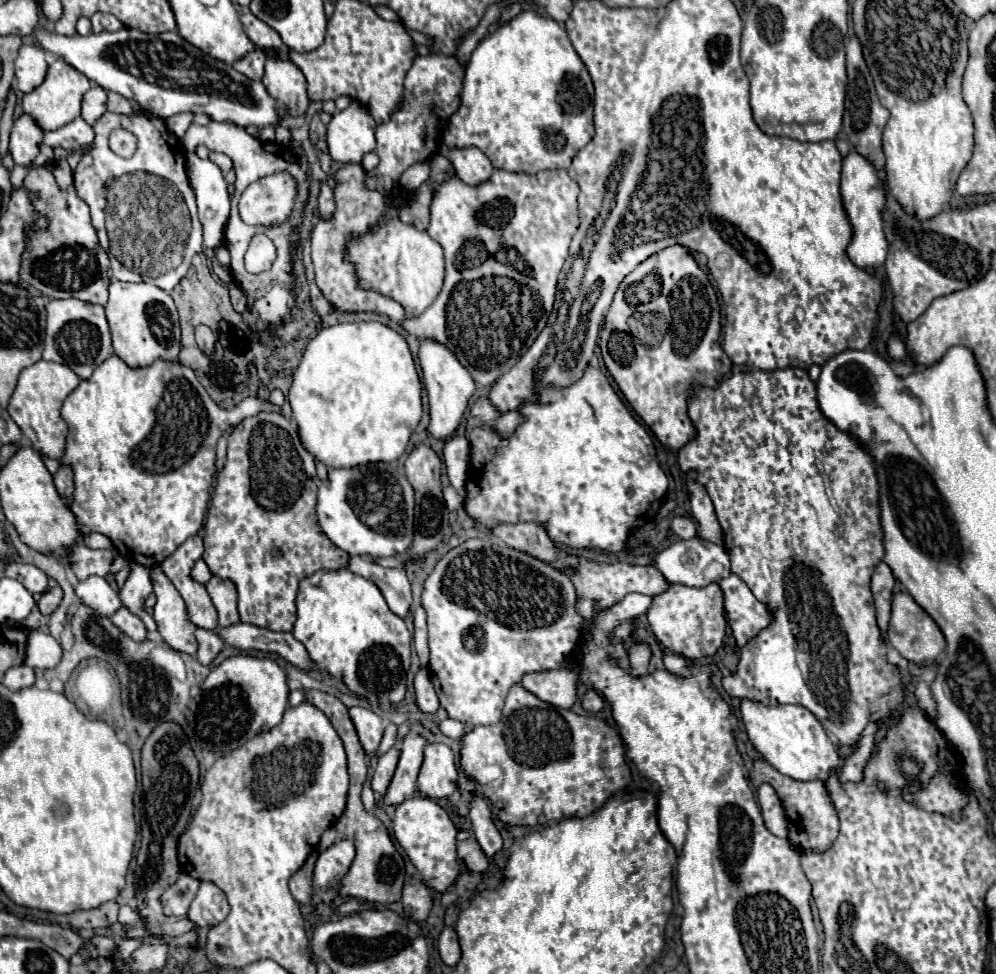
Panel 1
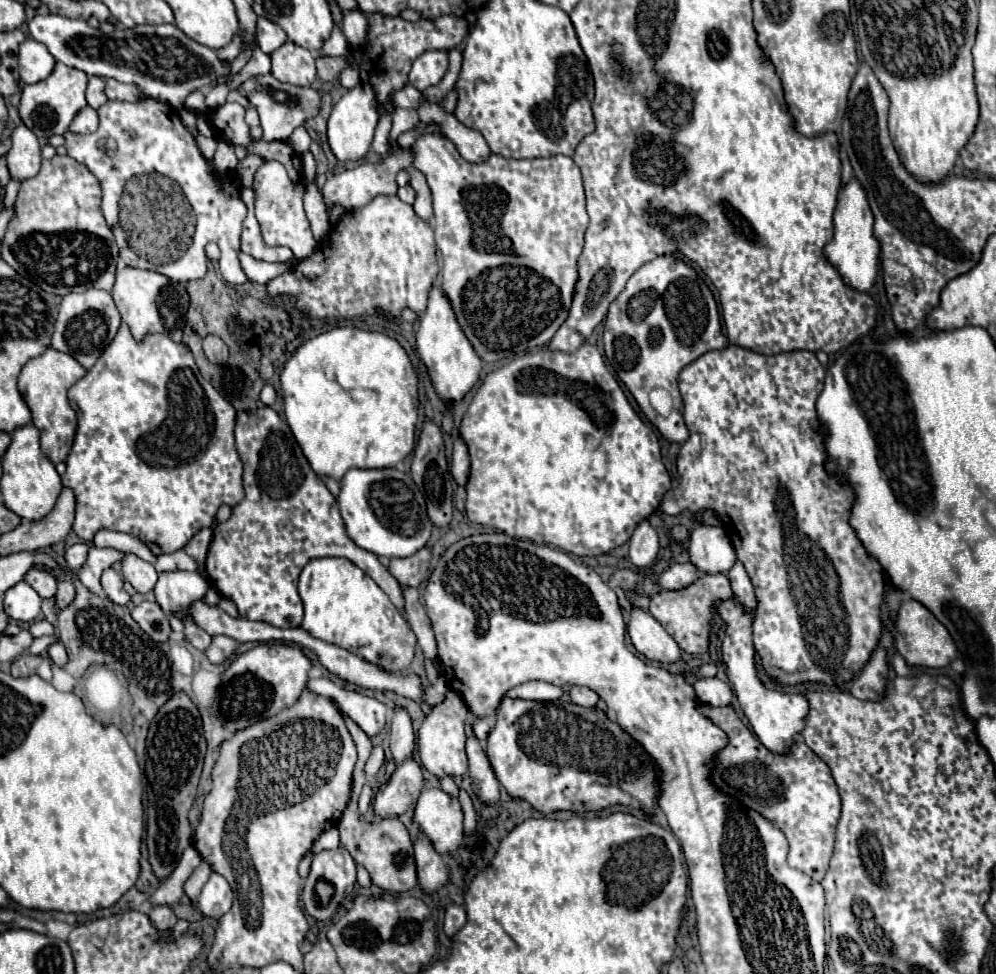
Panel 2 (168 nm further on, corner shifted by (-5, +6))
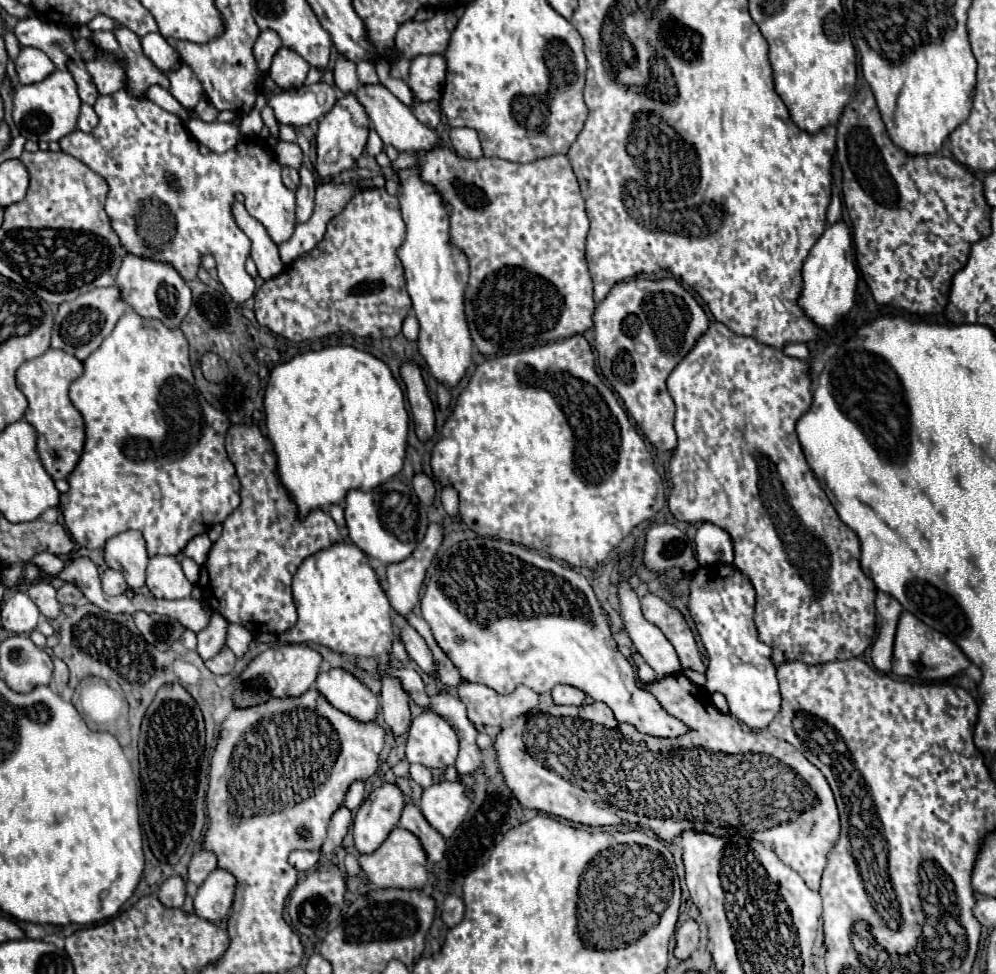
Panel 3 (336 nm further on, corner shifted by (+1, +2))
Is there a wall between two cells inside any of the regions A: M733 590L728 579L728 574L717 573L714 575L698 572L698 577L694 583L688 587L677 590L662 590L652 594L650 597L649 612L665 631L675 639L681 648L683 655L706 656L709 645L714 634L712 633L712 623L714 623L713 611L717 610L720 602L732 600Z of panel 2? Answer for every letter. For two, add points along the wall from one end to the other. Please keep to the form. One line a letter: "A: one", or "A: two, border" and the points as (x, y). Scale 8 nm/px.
A: one

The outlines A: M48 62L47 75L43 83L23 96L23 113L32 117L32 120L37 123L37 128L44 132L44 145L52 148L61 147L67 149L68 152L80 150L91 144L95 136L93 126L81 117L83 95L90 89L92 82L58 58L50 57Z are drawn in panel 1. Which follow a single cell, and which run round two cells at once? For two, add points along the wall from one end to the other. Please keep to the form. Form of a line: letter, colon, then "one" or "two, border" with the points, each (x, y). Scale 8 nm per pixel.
A: two, border (80, 116), (58, 128), (44, 132)

